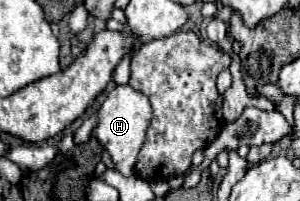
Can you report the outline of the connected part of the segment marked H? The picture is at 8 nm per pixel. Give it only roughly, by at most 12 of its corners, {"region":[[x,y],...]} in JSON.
{"region":[[117,85],[99,107],[95,137],[115,169],[135,173],[153,109]]}

